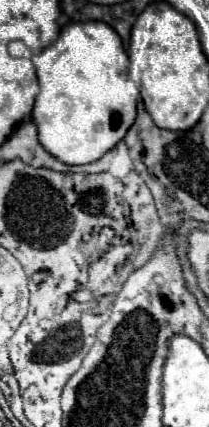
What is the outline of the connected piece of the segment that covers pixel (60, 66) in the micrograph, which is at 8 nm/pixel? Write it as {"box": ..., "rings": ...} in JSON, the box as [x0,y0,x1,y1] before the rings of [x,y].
{"box":[33,21,141,165],"rings":[[[71,21],[61,28],[53,45],[33,55],[33,65],[39,79],[39,95],[33,107],[33,123],[39,129],[41,145],[59,161],[67,165],[85,165],[101,159],[113,149],[127,133],[136,119],[136,107],[141,97],[141,85],[129,77],[129,46],[125,48],[121,37],[103,21]]]}

